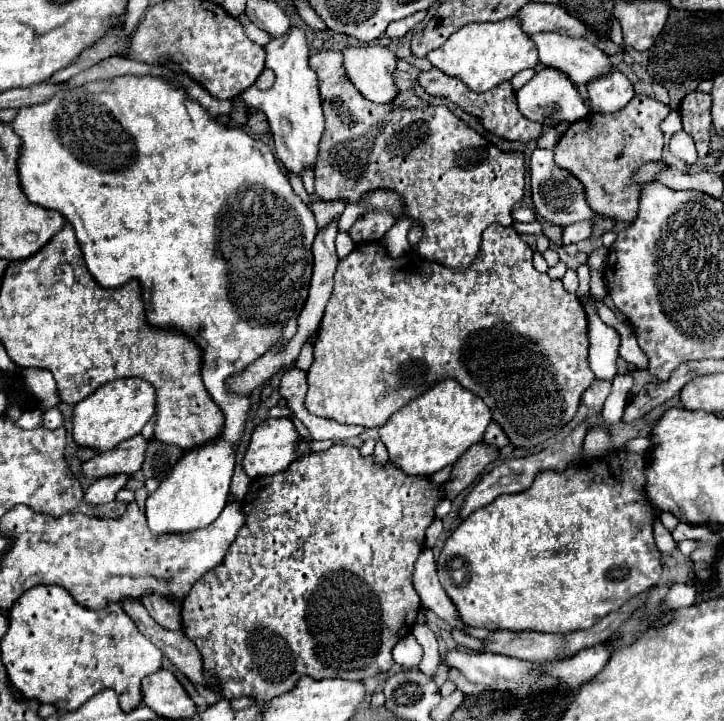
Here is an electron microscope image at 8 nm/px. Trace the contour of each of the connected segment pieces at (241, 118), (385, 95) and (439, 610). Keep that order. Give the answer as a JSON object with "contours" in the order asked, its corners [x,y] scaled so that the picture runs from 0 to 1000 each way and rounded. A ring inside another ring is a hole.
{"contours":[[[[329,133],[329,136],[325,136],[322,141],[323,141],[323,153],[319,158],[318,171],[326,175],[336,175],[341,171],[341,162],[338,161],[338,154],[341,148],[337,144],[337,141],[334,141],[331,133]]],[[[481,64],[472,69],[472,92],[483,114],[514,141],[539,141],[550,133],[541,119],[547,75],[536,64]]],[[[586,760],[580,766],[580,774],[575,777],[575,791],[572,791],[572,813],[575,821],[583,829],[583,840],[597,846],[608,860],[619,863],[627,874],[635,874],[638,879],[646,879],[646,868],[641,863],[635,863],[635,854],[630,852],[627,835],[616,827],[613,816],[605,807],[605,796],[602,796],[602,779],[599,779],[599,768],[594,760]]]]}

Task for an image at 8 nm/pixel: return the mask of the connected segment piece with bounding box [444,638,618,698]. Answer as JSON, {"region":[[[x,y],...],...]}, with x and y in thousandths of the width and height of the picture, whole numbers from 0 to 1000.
{"region":[[[843,885],[834,893],[801,902],[798,907],[793,907],[790,913],[771,913],[765,918],[749,918],[749,921],[735,921],[727,915],[713,915],[696,907],[644,907],[644,904],[633,904],[633,902],[622,902],[613,910],[613,921],[622,926],[633,926],[649,946],[663,949],[674,957],[691,957],[699,960],[704,957],[710,963],[710,968],[721,968],[735,957],[749,957],[749,954],[776,954],[779,960],[790,960],[796,954],[801,954],[807,946],[812,946],[815,940],[820,940],[840,918],[840,913],[845,910],[848,899],[851,899],[854,885]]]}

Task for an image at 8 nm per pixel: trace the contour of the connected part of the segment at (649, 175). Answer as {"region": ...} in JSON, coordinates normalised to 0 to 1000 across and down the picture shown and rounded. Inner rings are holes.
{"region":[[[914,225],[890,227],[890,230],[884,230],[884,236],[878,236],[876,250],[878,250],[878,252],[898,252],[912,236],[917,236],[917,227],[914,227]]]}

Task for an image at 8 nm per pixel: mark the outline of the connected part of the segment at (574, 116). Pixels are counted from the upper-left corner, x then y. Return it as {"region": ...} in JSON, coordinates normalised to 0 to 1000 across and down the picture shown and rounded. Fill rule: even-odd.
{"region":[[[749,94],[738,103],[735,111],[729,111],[715,128],[713,128],[713,136],[715,136],[715,150],[718,155],[729,164],[729,166],[738,166],[738,169],[746,169],[751,175],[765,175],[771,169],[798,169],[798,166],[807,166],[812,161],[812,150],[807,144],[807,136],[804,130],[798,128],[796,117],[782,105],[782,103],[773,103],[773,97],[762,97],[762,94]]]}

